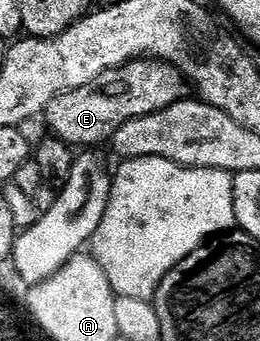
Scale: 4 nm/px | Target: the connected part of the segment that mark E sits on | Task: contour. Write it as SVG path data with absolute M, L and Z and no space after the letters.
M145 58L142 60L131 60L129 64L124 64L121 68L106 70L90 86L70 90L58 98L54 98L47 109L42 113L42 120L48 123L48 128L55 139L71 146L76 150L84 150L89 146L100 146L103 142L111 141L117 128L121 128L127 120L142 118L146 114L154 114L158 110L166 110L166 106L176 104L179 100L185 99L184 84L186 88L186 77L179 67L162 60Z

